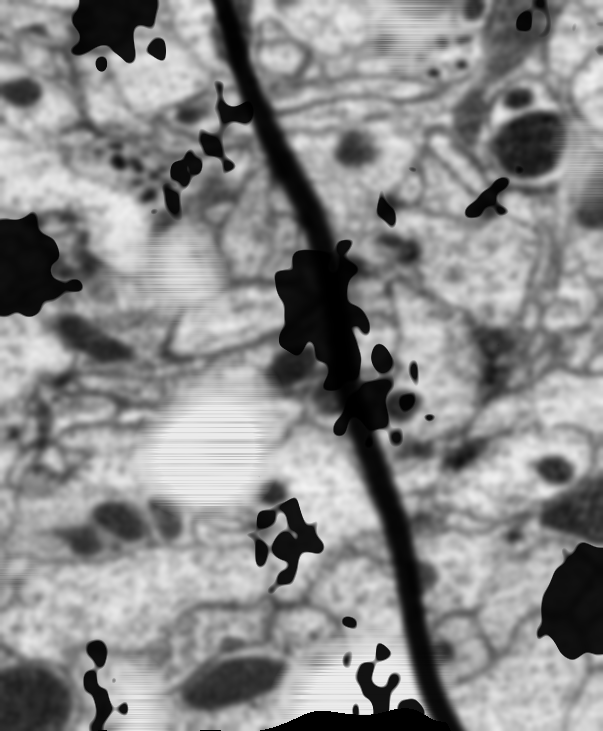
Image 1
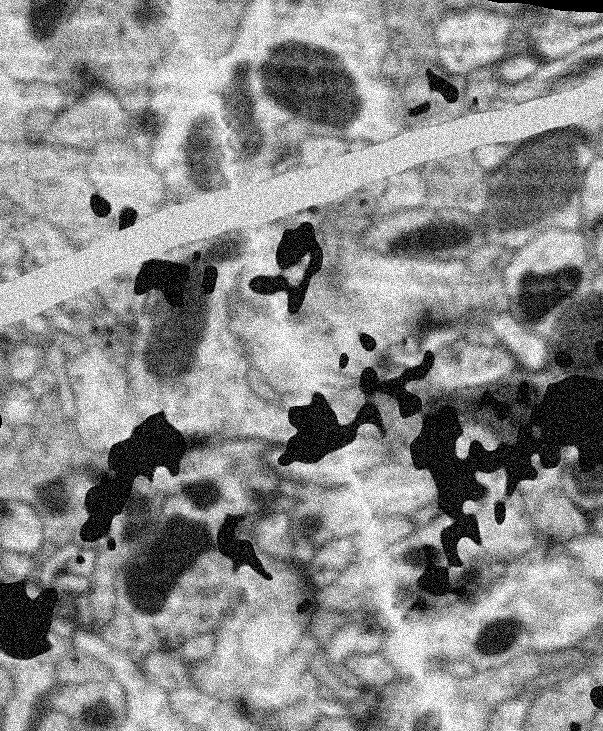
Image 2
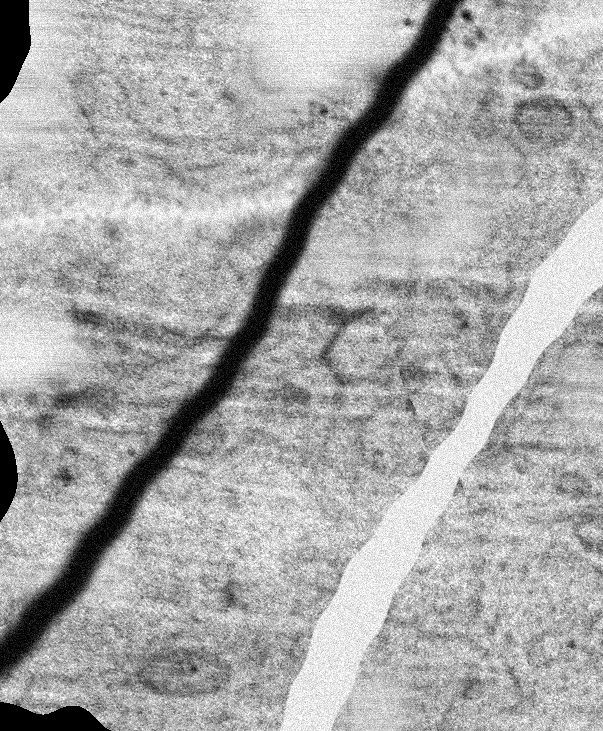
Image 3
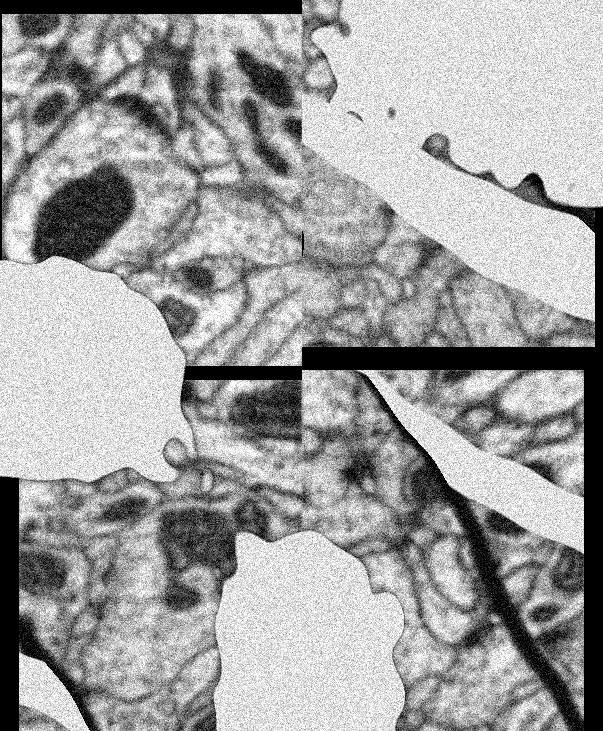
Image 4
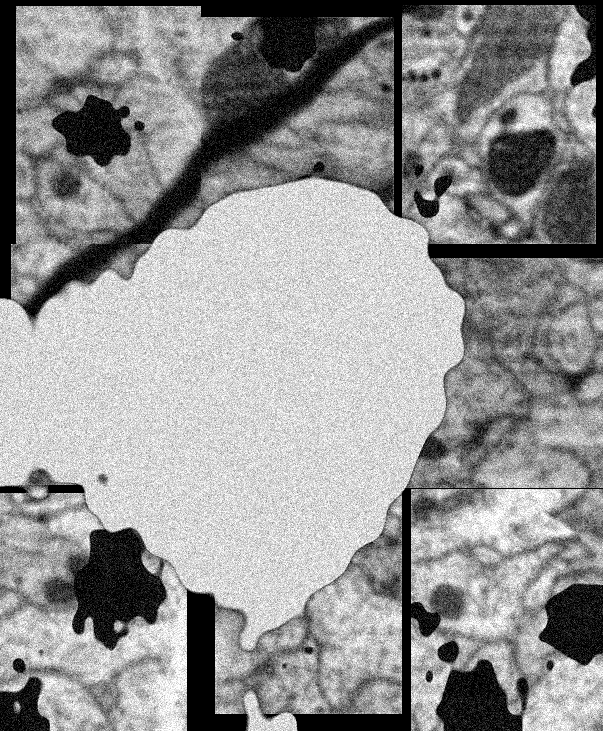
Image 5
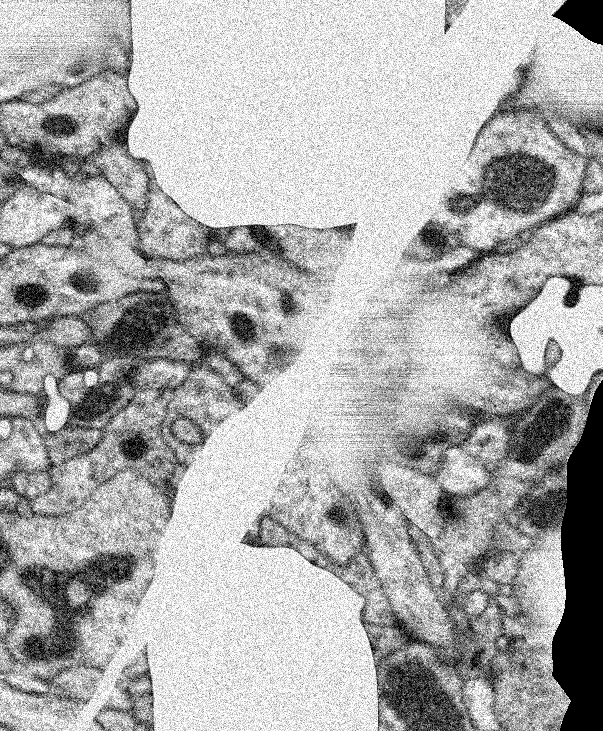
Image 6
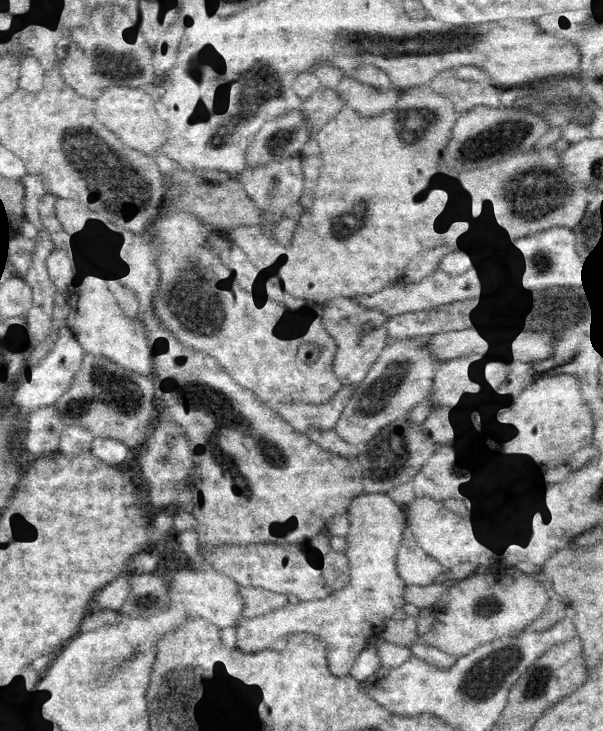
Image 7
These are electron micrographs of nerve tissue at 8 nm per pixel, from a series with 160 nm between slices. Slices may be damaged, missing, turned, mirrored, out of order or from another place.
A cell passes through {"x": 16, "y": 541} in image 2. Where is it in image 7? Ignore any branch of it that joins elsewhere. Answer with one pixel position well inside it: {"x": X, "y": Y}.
{"x": 42, "y": 386}

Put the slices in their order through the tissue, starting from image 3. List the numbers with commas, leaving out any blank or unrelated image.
3, 1, 5, 2, 7, 6, 4

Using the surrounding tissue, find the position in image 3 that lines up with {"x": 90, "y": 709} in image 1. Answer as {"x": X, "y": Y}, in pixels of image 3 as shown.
{"x": 35, "y": 672}

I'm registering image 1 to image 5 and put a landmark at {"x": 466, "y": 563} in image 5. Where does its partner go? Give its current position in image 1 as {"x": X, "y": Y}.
{"x": 441, "y": 528}

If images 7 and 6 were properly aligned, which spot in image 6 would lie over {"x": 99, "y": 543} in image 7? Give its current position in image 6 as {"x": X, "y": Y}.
{"x": 478, "y": 303}

